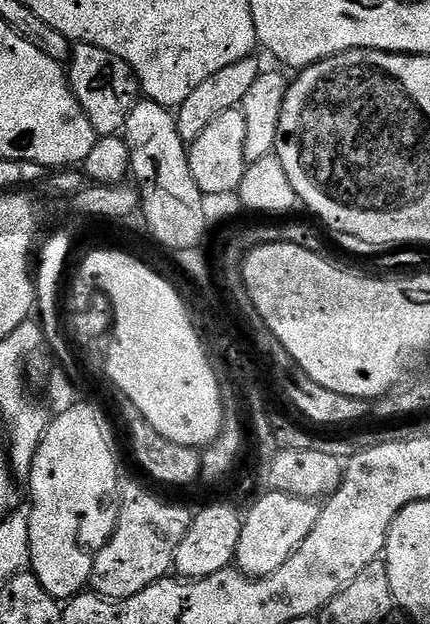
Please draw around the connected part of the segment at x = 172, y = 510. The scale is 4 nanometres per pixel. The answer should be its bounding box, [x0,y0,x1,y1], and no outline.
[90,482,192,601]

